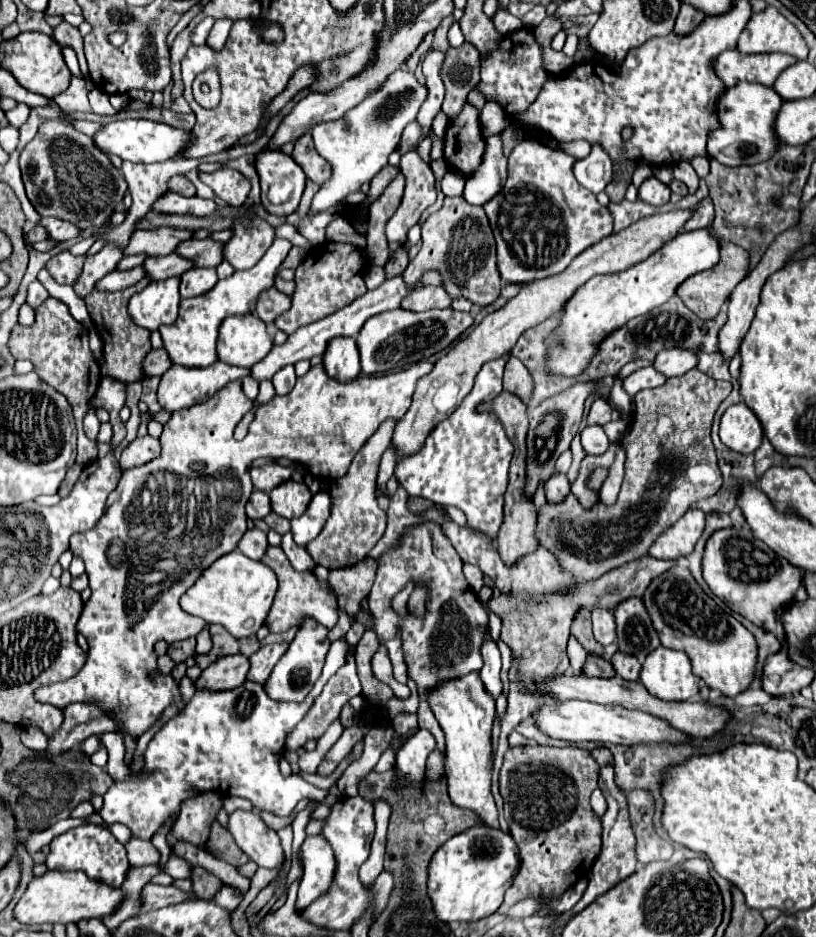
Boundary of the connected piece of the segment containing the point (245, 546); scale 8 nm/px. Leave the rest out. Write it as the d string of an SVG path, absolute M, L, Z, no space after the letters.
M248 529L240 541L240 551L250 557L250 559L262 559L268 549L268 539L266 533L260 529Z

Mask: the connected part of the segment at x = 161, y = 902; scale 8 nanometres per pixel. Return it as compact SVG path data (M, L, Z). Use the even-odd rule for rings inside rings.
M144 885L142 891L140 891L140 909L142 911L154 911L154 909L160 909L160 907L166 907L166 905L174 905L178 901L184 901L184 899L190 899L194 897L194 893L184 893L176 887L162 887L162 885Z

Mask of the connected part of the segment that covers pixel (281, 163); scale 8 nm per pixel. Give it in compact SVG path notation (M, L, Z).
M262 151L256 155L256 171L262 185L262 207L272 215L292 215L306 183L298 163L282 151Z

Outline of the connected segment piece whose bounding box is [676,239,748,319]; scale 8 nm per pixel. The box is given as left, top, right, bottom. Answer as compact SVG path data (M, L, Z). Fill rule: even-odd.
M720 239L720 261L712 269L708 269L708 271L700 271L694 277L688 277L676 289L676 295L698 317L702 317L702 319L716 317L716 313L720 311L720 307L728 301L732 289L746 277L746 271L748 271L748 253L742 247L738 247L738 245L730 243L730 241L722 241Z

